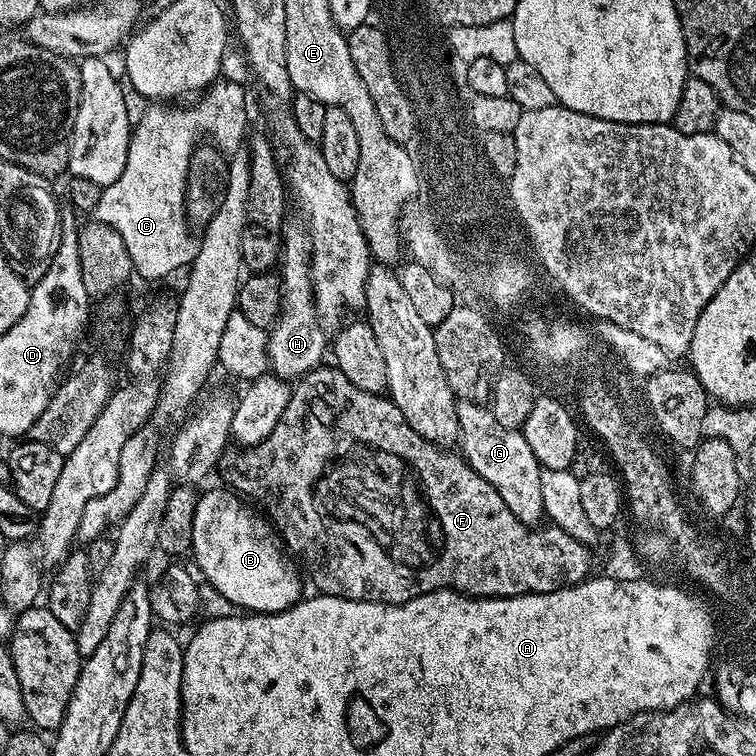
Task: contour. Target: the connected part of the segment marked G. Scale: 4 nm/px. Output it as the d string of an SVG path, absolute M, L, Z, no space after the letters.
M460 400L456 405L456 413L460 427L458 448L461 448L459 451L463 459L478 475L486 478L486 482L490 482L498 494L502 494L502 502L510 506L519 520L529 526L539 525L539 520L543 521L546 516L542 500L542 469L523 431L500 425L491 407L480 402Z

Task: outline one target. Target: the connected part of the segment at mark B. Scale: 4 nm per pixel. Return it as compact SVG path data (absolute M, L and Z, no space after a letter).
M224 488L201 491L196 501L191 555L196 556L199 575L204 575L203 579L212 584L218 594L230 598L237 609L263 614L294 607L302 599L297 565L286 555L273 525L235 491Z

